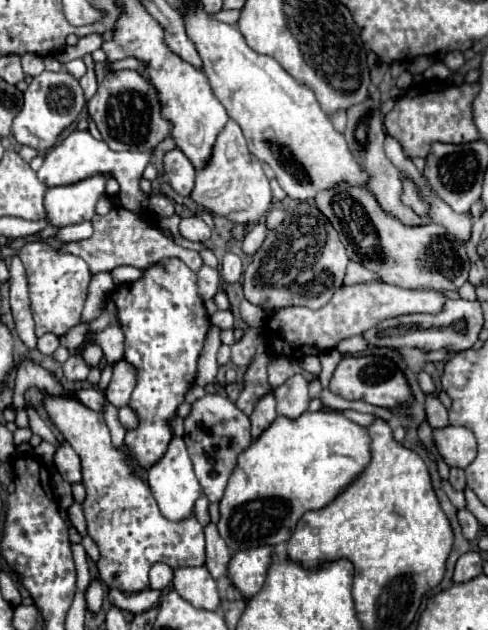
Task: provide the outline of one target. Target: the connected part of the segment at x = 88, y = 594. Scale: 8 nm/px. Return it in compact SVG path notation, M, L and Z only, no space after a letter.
M93 579L89 583L89 587L85 589L85 601L87 601L87 611L89 613L99 613L101 609L101 603L103 603L103 587L97 579Z

